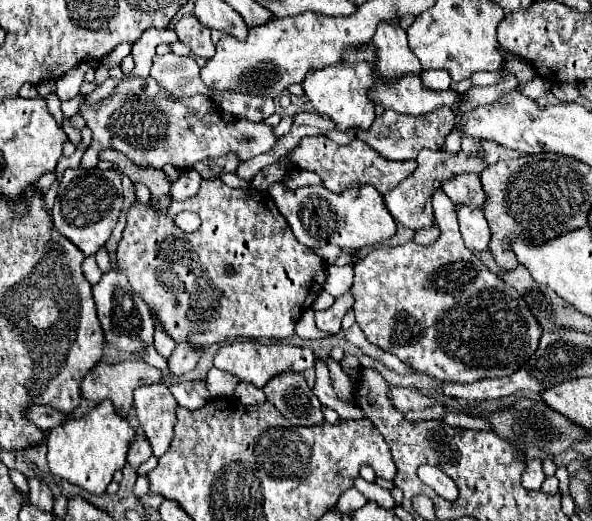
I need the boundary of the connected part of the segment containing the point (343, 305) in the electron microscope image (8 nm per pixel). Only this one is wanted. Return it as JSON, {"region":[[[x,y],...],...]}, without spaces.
{"region":[[[351,291],[343,293],[341,297],[335,299],[335,303],[333,303],[329,309],[315,313],[317,327],[323,329],[323,331],[327,331],[327,333],[339,333],[339,331],[341,331],[341,319],[343,319],[343,315],[345,315],[349,309],[353,309],[353,305],[355,305],[353,293],[351,293]]]}

